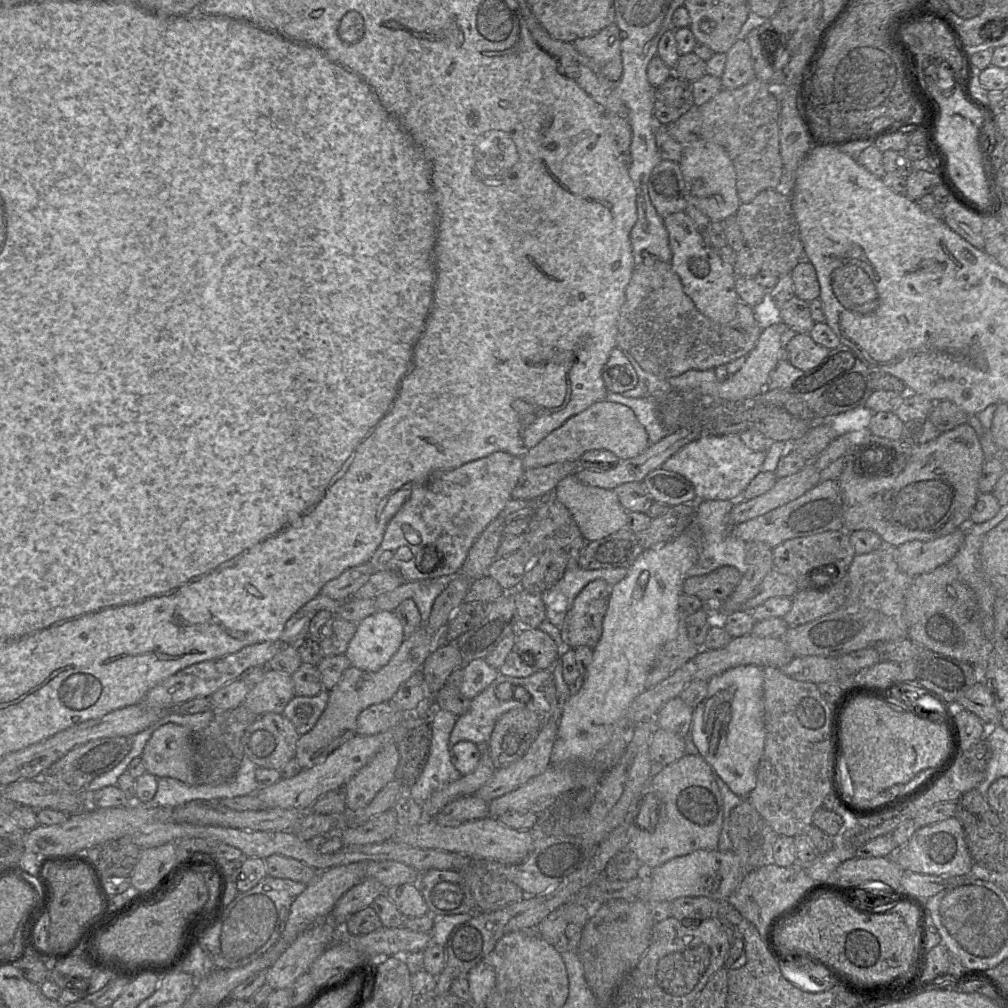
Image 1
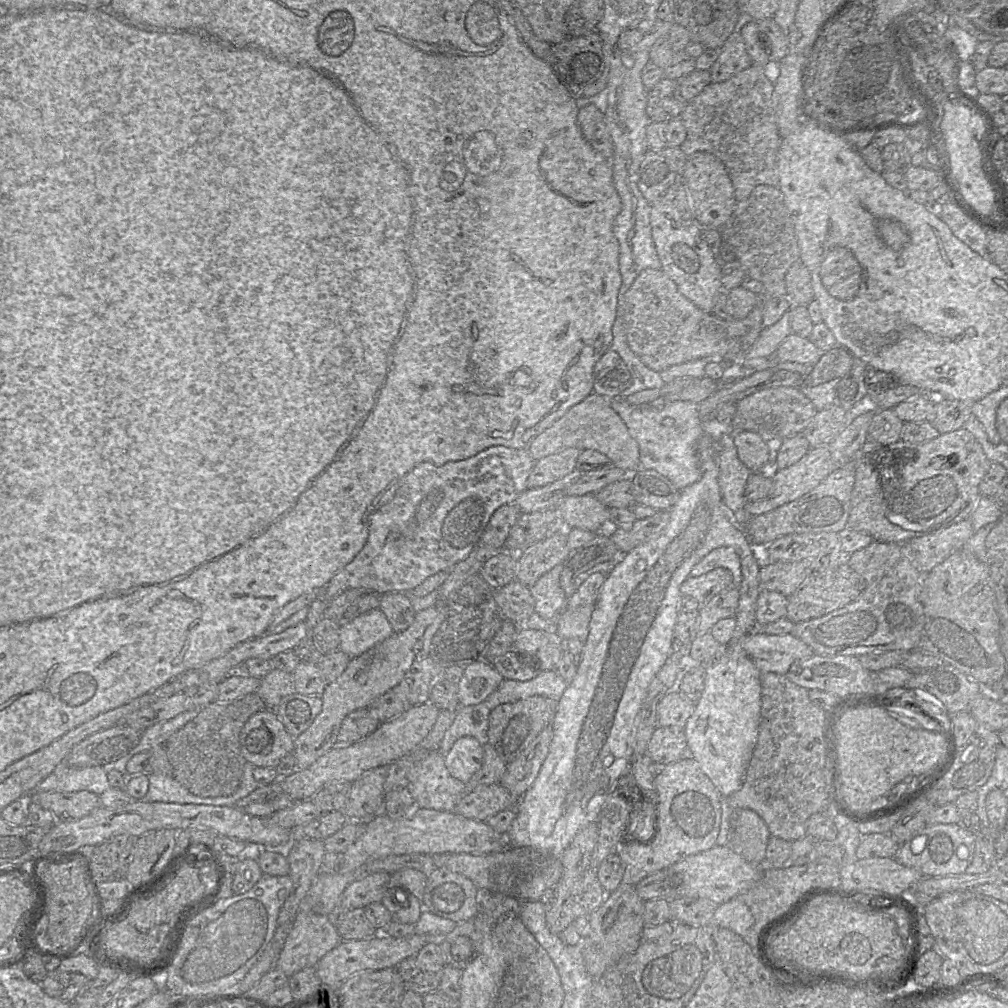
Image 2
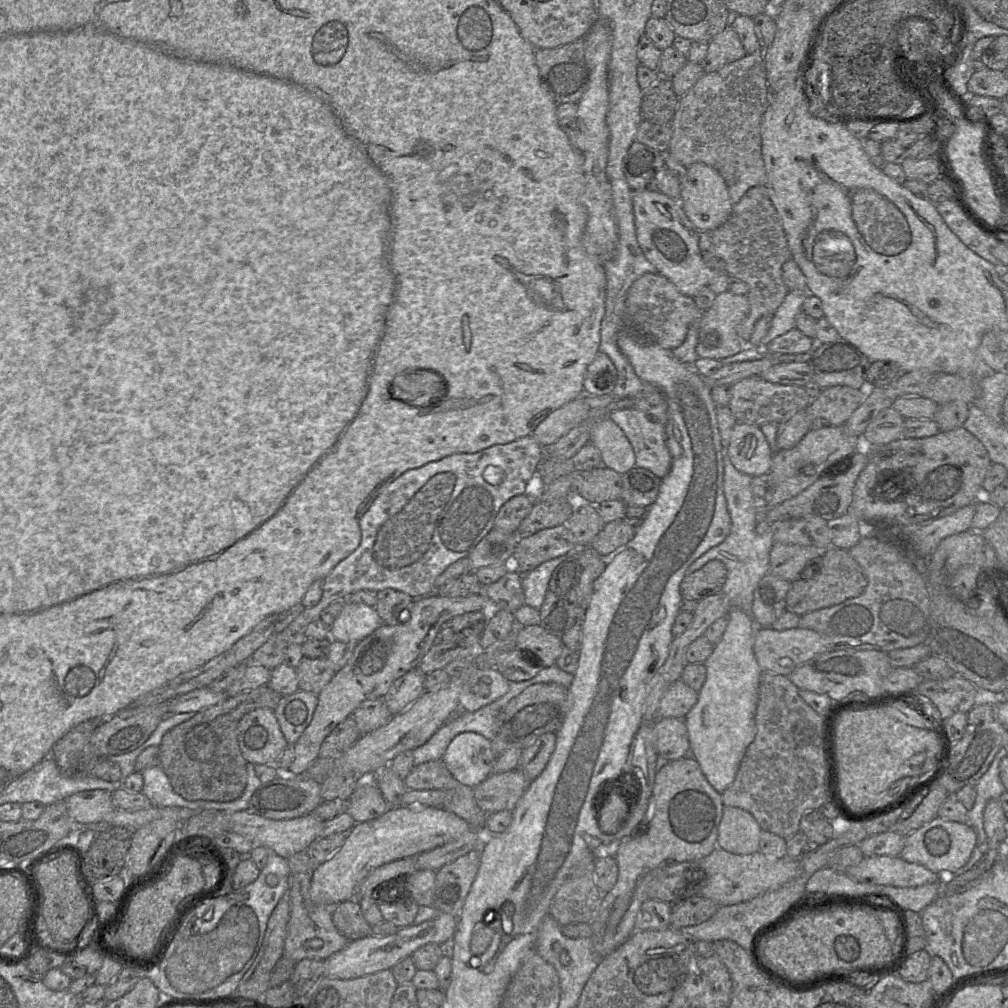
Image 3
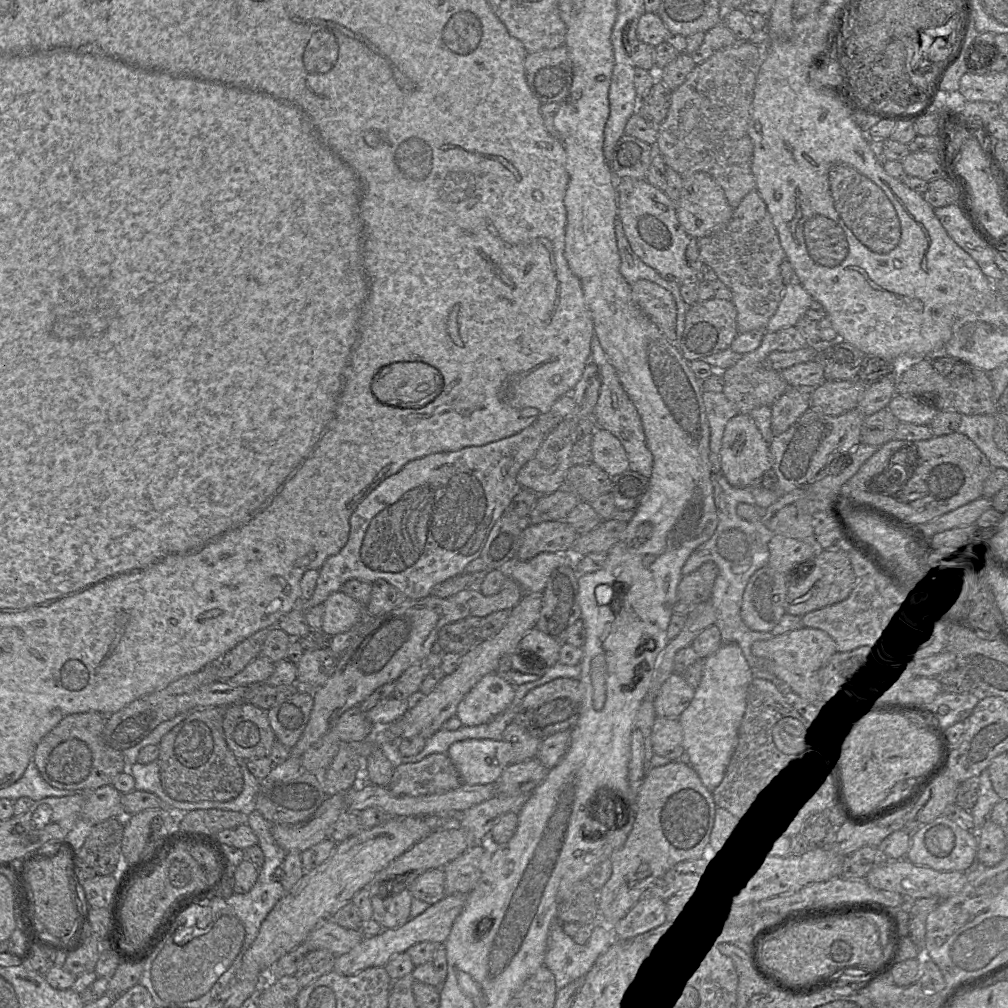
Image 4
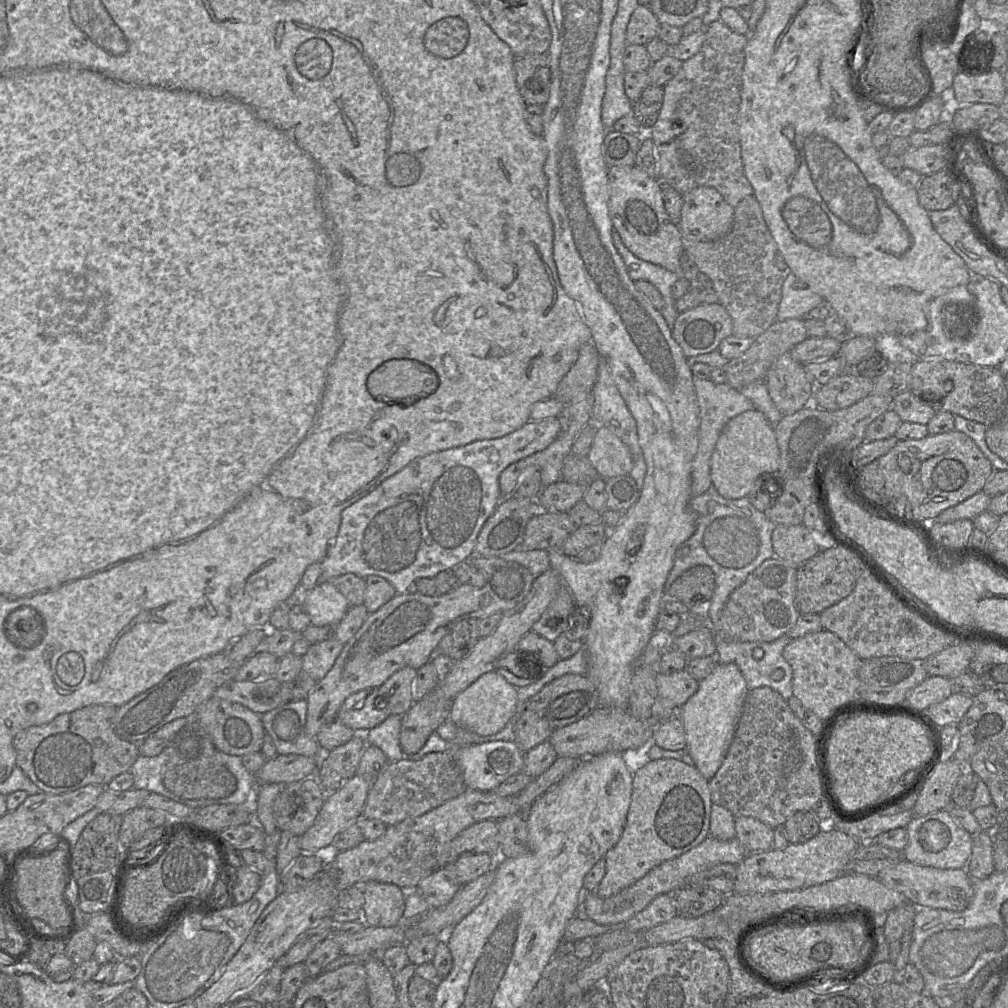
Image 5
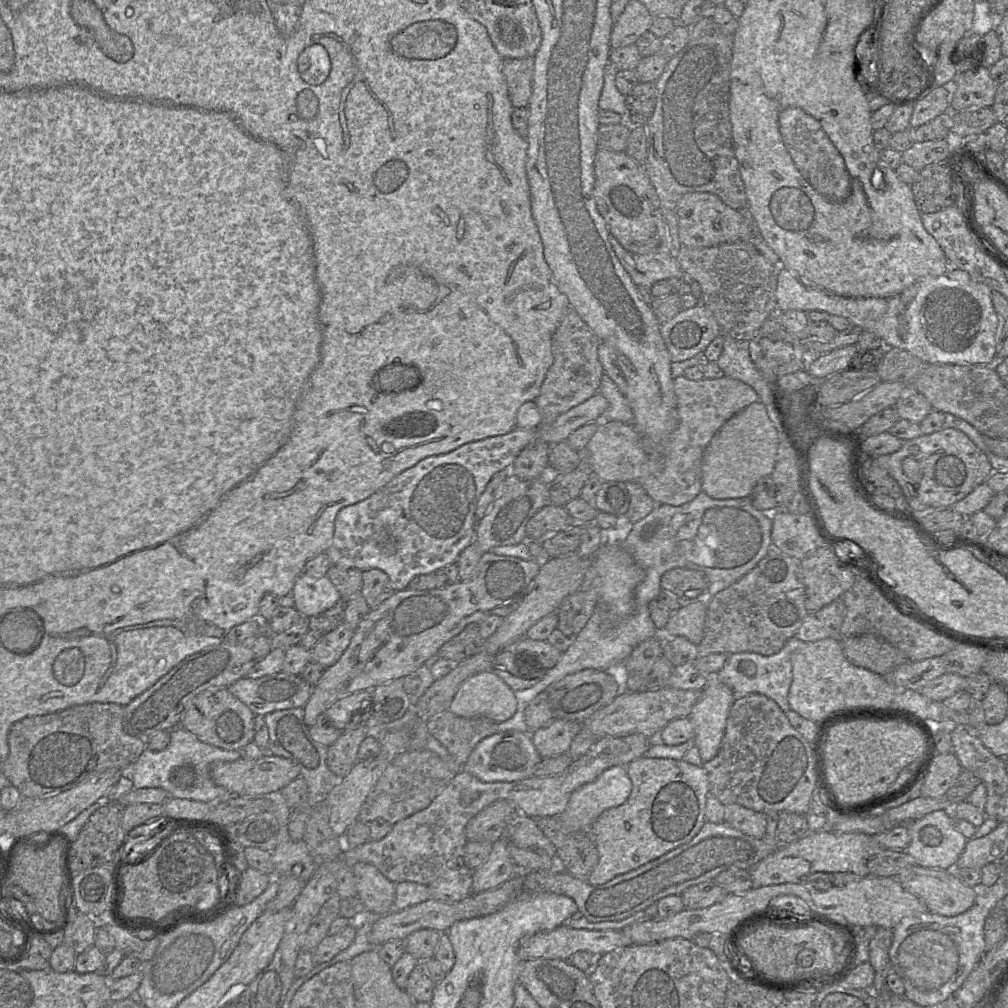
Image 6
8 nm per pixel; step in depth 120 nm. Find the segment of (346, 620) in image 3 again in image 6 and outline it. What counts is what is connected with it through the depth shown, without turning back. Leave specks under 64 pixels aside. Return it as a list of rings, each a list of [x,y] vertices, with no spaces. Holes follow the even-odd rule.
[[[305,572],[297,577],[291,594],[295,609],[305,617],[316,616],[342,599],[327,575],[312,576]]]

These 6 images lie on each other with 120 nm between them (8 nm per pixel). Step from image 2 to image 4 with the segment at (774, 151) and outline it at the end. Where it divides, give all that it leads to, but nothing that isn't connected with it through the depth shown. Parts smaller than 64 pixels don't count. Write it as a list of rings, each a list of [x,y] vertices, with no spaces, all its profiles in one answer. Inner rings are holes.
[[[751,41],[738,42],[715,52],[705,62],[696,65],[684,83],[672,91],[667,117],[656,126],[658,140],[653,146],[654,152],[662,155],[665,164],[683,179],[696,172],[709,174],[722,187],[733,209],[739,206],[748,193],[756,190],[756,178],[752,172],[754,145],[749,135],[749,122],[756,78],[763,56],[764,46]]]

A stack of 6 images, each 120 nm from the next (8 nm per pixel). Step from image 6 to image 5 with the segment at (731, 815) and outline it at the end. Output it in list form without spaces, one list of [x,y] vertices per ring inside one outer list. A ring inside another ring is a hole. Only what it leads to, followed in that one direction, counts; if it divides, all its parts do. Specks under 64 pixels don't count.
[[[735,817],[735,831],[748,854],[766,851],[773,846],[773,829],[755,818]]]

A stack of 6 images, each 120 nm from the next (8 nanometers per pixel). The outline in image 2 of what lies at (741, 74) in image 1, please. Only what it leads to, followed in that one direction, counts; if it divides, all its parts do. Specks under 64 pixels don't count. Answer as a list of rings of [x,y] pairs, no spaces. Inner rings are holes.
[[[734,31],[719,49],[719,56],[709,72],[712,82],[719,83],[751,65],[752,61],[746,51],[743,38],[739,32]]]

